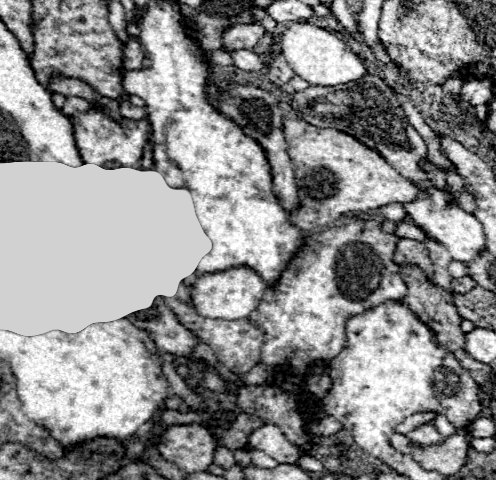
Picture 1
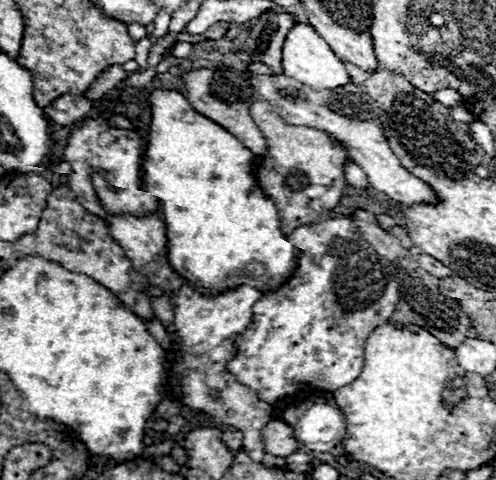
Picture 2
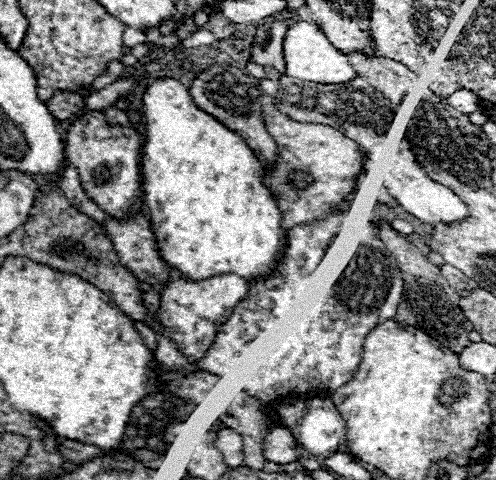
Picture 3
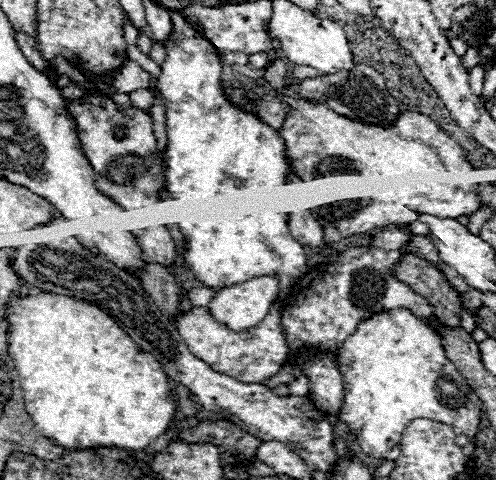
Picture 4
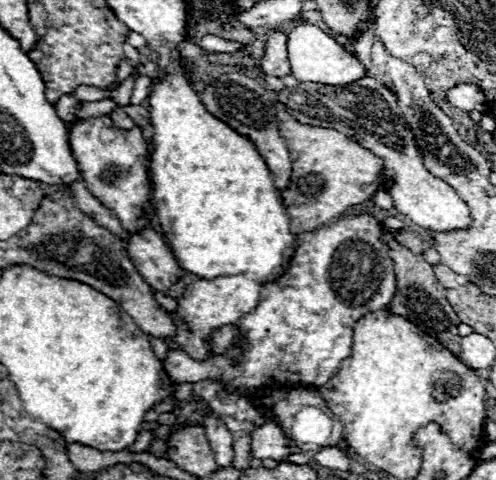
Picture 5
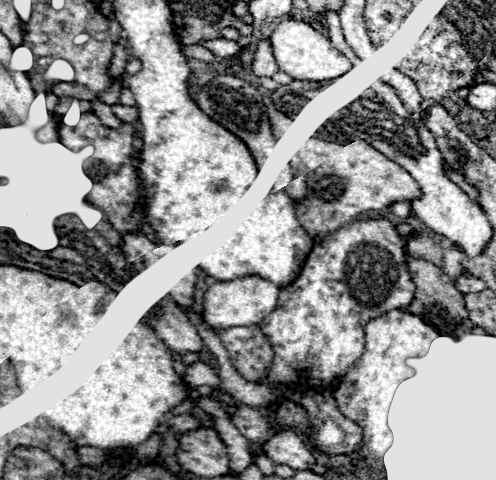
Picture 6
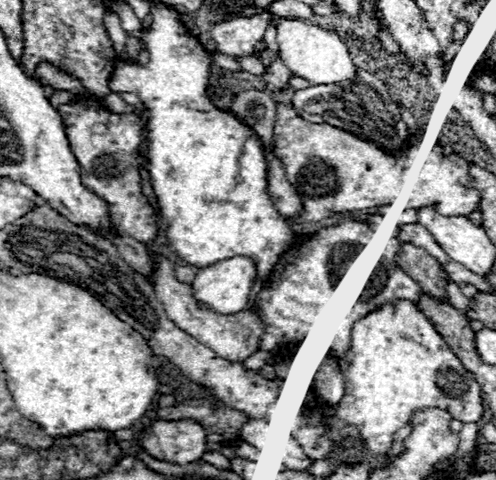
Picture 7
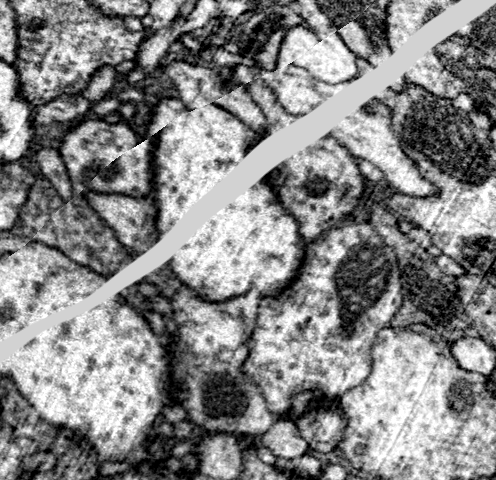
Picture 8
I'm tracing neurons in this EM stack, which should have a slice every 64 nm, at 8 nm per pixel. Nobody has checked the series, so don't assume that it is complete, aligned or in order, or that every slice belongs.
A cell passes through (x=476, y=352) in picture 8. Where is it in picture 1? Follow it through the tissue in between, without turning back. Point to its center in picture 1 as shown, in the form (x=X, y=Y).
(x=485, y=345)

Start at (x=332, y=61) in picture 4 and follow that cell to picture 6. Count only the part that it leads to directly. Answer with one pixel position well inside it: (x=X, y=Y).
(x=300, y=51)

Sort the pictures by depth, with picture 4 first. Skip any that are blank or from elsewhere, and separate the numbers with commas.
4, 7, 1, 6, 5, 3, 2, 8

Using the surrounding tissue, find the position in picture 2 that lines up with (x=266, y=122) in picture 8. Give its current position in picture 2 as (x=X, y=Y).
(x=257, y=135)

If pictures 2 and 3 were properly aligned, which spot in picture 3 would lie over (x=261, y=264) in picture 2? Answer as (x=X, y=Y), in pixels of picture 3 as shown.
(x=244, y=257)

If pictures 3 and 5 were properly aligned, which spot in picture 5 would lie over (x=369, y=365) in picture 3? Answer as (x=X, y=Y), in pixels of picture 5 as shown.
(x=360, y=360)

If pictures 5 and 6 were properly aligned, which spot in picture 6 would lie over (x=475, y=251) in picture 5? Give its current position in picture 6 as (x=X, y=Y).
(x=488, y=254)

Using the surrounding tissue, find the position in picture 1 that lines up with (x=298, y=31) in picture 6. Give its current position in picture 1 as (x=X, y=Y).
(x=312, y=35)

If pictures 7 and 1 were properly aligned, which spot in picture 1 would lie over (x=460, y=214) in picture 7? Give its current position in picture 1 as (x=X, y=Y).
(x=458, y=213)

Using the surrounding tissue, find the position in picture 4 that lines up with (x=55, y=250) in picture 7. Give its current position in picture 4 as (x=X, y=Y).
(x=72, y=269)

